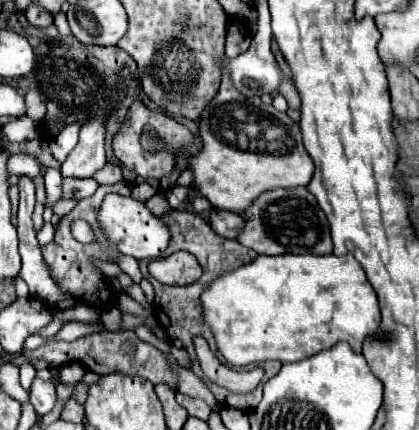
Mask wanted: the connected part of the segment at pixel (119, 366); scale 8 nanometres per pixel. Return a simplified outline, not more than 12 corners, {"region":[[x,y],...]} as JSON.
{"region":[[132,330],[24,350],[48,368],[78,362],[176,390],[158,348]]}

